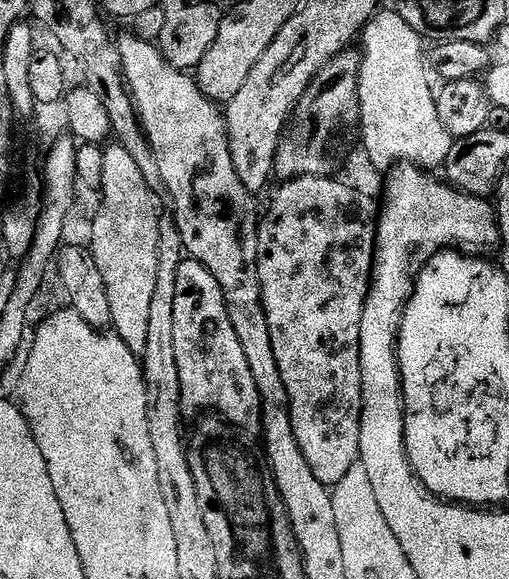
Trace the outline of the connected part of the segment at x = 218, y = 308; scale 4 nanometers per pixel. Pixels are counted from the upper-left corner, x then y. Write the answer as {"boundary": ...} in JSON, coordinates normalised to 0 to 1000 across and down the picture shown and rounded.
{"boundary":[[[375,446],[363,447],[361,454],[350,459],[350,487],[342,501],[342,618],[350,618],[354,703],[363,720],[383,720],[415,708],[468,739],[511,739],[507,665],[499,661],[499,646],[491,646],[491,625],[483,625],[475,591],[468,591],[468,577],[460,577],[436,501],[428,487],[420,487],[420,473],[413,473],[405,459]]]}

